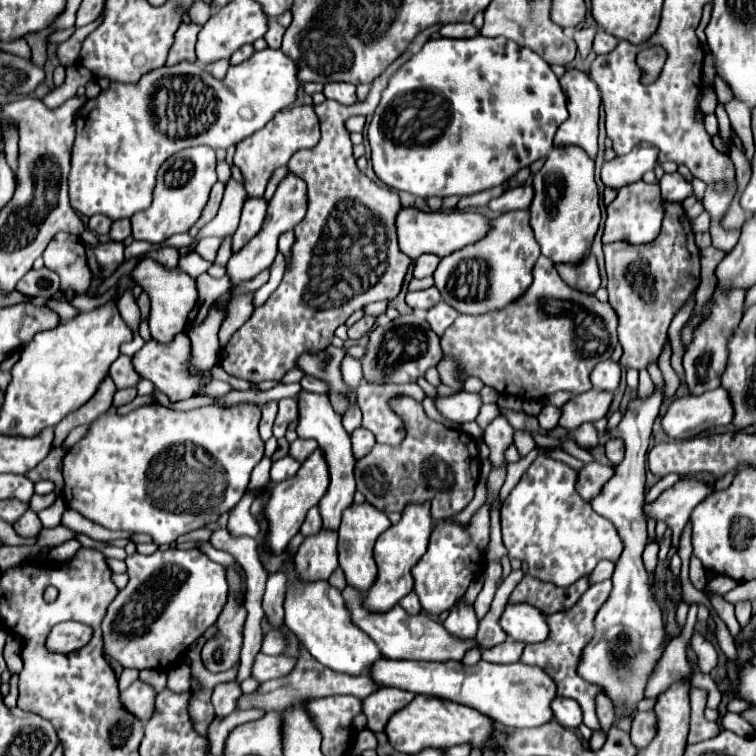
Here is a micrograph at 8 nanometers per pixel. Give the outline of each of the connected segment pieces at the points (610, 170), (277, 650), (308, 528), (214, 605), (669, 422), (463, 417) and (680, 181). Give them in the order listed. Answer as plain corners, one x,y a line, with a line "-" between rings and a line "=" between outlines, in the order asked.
649,143
637,145
629,155
615,157
601,167
601,181
605,187
621,189
643,177
645,171
651,171
657,163
657,149
=
269,631
263,639
261,653
265,655
281,655
287,649
287,639
283,637
281,631
=
313,507
309,513
307,513
307,519
305,523
301,525
301,533
305,537
311,537
311,535
317,535
321,531
321,515
319,515
319,509
=
171,547
167,551
155,551
153,555
133,553
127,555
125,563
129,573
129,583
125,589
117,593
115,601
109,605
107,615
103,619
105,653
115,657
123,667
135,667
135,669
149,667
149,669
165,671
171,665
175,665
185,655
187,647
217,621
227,601
225,567
211,561
199,549
183,551
177,547
=
717,387
713,391
707,391
703,395
683,395
671,401
667,413
661,417
661,429
667,437
671,439
691,439
695,435
699,435
701,431
707,429
715,429
721,425
729,425
733,421
735,409
733,409
733,401
727,389
=
461,391
461,393
451,395
451,397
439,397
435,401
435,405
453,423
465,423
465,421
475,421
483,401
477,393
=
665,173
663,179
659,181
659,187
661,187
663,199
673,203
681,203
685,197
693,193
693,187
679,173

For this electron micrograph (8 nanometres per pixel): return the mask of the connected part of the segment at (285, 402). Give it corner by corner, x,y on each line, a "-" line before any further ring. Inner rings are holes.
281,399
279,401
279,413
277,413
277,419
275,419
275,425
273,425
273,435
277,439
285,437
285,431
287,427
297,419
297,403
293,399

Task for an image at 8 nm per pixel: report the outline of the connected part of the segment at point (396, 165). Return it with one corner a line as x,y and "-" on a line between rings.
475,35
471,39
445,39
445,37
435,37
429,39
423,49
411,57
411,61
407,61
389,81
387,89
383,91
381,103
375,109
375,115
369,123
369,145
371,145
371,163
373,163
373,171
375,175
389,187
395,191
405,191
417,197
465,197
465,195
473,195
497,185
503,185
505,181
509,181
519,169
529,167
533,161
545,157
551,147
553,147
553,137
557,127
567,119
567,101
563,101
563,91
561,85
555,77
555,73
551,71
549,63
543,61
535,51
527,49
527,47
519,47
515,45
515,41
507,41
505,37
497,37
497,39
489,39
483,35

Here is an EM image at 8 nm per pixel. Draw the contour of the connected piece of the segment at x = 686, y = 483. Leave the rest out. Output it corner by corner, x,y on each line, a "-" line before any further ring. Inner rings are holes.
683,477
673,487
665,489
653,503
645,503
643,511
647,518
665,521
672,531
672,545
679,550
679,535
695,509
711,493
711,487
693,479

